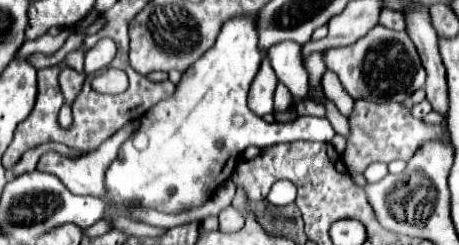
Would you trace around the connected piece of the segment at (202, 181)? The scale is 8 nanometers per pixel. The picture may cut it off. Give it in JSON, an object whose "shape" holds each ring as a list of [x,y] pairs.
{"shape":[[[233,17],[221,29],[215,45],[205,51],[181,77],[173,97],[165,97],[143,115],[139,129],[119,147],[117,159],[107,169],[107,197],[119,205],[143,205],[163,213],[183,213],[203,205],[215,189],[233,175],[237,157],[249,145],[269,147],[273,143],[289,141],[331,141],[335,131],[327,119],[297,117],[289,123],[265,123],[247,107],[247,91],[261,65],[261,51],[257,49],[255,17]]]}

